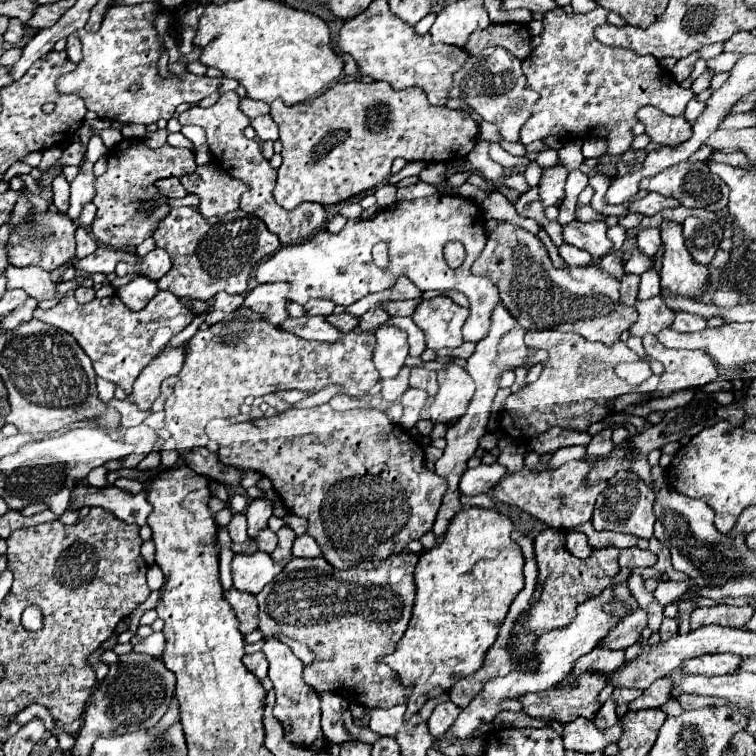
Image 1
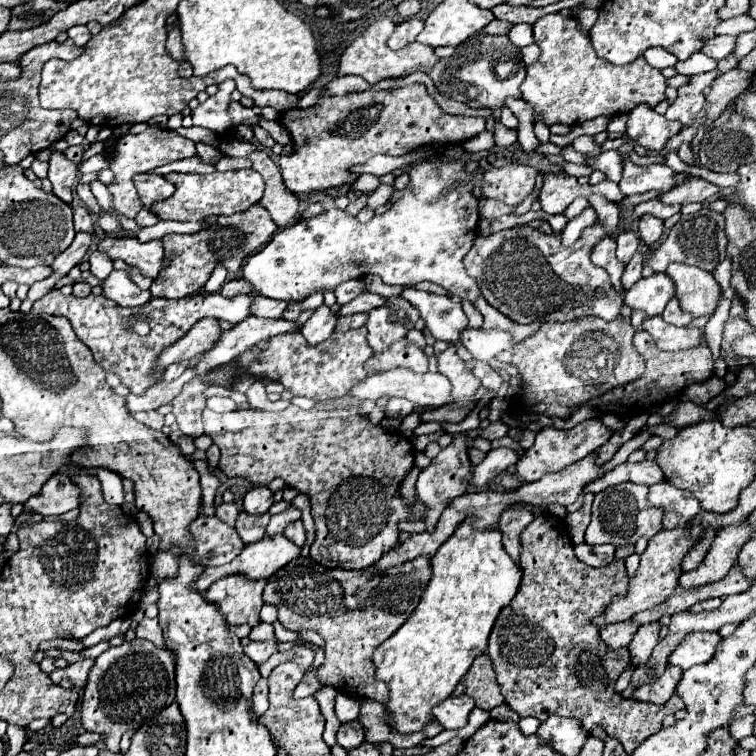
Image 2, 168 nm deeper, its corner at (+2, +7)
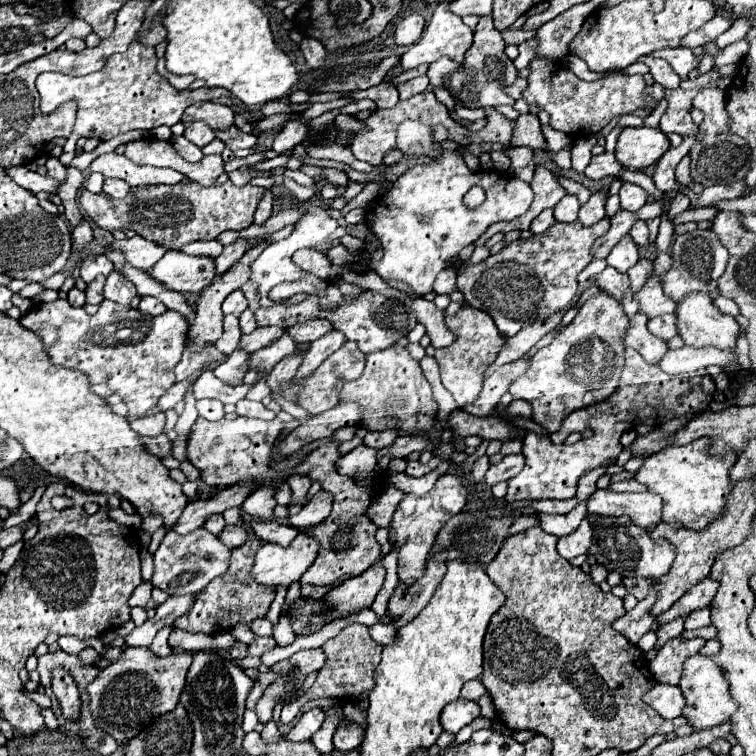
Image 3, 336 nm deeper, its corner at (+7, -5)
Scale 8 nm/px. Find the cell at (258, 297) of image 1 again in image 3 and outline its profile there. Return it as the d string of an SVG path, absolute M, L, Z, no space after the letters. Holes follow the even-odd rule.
M57 298L51 304L33 304L31 310L25 316L21 316L19 322L23 328L35 332L41 338L41 344L53 364L83 372L91 384L109 386L109 390L129 406L129 418L139 418L147 414L147 410L151 410L159 402L163 392L175 384L173 368L181 360L187 336L187 320L173 310L149 318L131 306L121 306L109 300L103 300L99 312L89 316L85 308L73 308L67 300Z

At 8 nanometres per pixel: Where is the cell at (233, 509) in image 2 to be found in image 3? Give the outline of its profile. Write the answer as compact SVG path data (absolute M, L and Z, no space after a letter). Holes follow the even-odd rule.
M213 514L213 516L209 516L209 520L207 520L207 524L203 528L209 530L211 534L219 534L225 528L225 520L223 520L221 514Z

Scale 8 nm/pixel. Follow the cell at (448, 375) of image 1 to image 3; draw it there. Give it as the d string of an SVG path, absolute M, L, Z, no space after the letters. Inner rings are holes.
M465 306L455 314L445 314L445 324L449 324L449 330L457 336L457 340L449 348L435 350L435 360L439 362L439 368L441 368L443 386L453 394L457 406L463 408L473 400L477 400L485 380L485 370L495 362L505 342L505 336L497 330L493 318L487 312L471 306Z

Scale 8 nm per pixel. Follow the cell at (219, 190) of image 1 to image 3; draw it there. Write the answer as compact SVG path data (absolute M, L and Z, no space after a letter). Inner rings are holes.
M187 182L173 186L137 186L129 190L125 200L109 200L105 192L93 194L83 190L81 206L99 228L109 232L129 228L159 246L165 246L167 250L179 250L189 242L215 240L221 232L243 230L251 226L257 202L261 200L263 192L263 188L251 184L237 188L231 182L225 182L203 188L197 182Z

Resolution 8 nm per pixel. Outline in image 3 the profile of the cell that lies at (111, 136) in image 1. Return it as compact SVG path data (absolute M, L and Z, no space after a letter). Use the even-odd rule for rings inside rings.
M49 156L47 158L47 174L49 176L53 176L53 178L57 178L57 180L63 180L65 178L65 172L67 172L67 168L55 158L55 156Z

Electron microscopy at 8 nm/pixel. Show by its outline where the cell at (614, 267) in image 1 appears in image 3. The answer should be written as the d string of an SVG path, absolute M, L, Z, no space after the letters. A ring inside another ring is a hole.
M625 234L619 240L619 244L611 250L611 254L607 256L607 264L613 266L613 268L617 268L619 272L627 272L637 262L639 262L639 250L633 244L633 240L631 240L629 234Z

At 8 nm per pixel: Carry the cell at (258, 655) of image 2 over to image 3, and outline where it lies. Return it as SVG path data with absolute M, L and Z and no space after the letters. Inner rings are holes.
M255 636L253 642L249 644L249 656L259 658L263 652L267 652L267 650L271 650L271 648L275 648L275 646L277 646L277 644L275 644L273 636Z

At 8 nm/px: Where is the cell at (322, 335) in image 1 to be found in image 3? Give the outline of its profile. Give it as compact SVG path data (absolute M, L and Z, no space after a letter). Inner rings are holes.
M179 382L179 384L171 386L171 388L161 396L161 400L159 400L159 408L161 408L163 412L169 410L169 408L173 408L173 406L183 398L183 394L187 392L187 386L189 386L189 382Z

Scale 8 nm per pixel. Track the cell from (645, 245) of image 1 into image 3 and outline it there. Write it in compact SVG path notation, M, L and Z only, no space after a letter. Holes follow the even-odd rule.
M645 222L633 224L633 228L631 228L629 234L631 234L631 238L633 238L633 242L637 246L645 246L649 242L649 230L647 230L647 224Z

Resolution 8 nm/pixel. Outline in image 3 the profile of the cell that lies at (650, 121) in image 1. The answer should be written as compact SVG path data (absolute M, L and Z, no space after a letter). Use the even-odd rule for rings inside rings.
M623 128L617 140L615 158L623 168L643 170L655 164L667 150L669 140L661 130L655 128Z

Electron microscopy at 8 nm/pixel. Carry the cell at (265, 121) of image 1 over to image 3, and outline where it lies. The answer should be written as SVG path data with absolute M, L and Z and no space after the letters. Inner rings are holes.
M217 102L193 104L185 110L181 122L187 128L197 120L209 124L213 130L225 130L225 128L233 126L233 110L229 106L223 106L223 104L217 104Z

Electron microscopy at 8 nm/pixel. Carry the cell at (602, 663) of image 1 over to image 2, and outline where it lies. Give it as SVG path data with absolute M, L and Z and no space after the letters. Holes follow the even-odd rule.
M630 620L626 622L616 622L616 624L608 624L602 632L600 632L600 638L602 642L608 646L608 648L614 648L614 650L620 650L620 648L626 648L632 640L632 636L636 634L638 626L632 624Z

